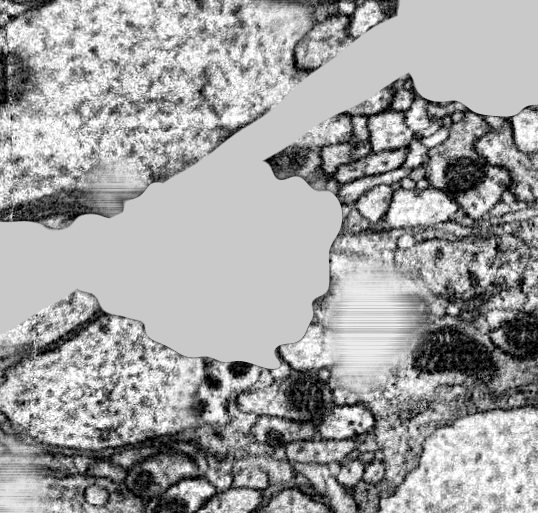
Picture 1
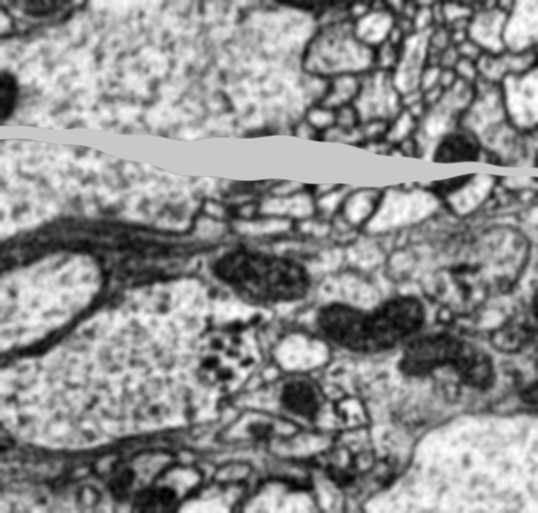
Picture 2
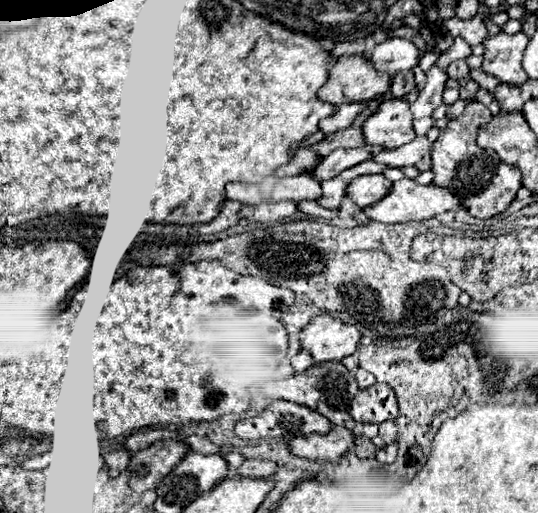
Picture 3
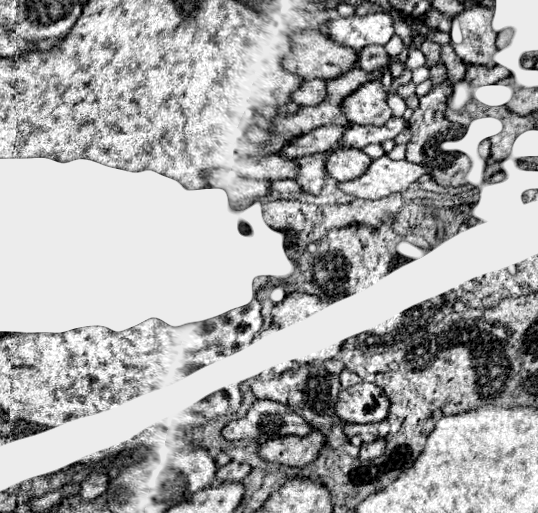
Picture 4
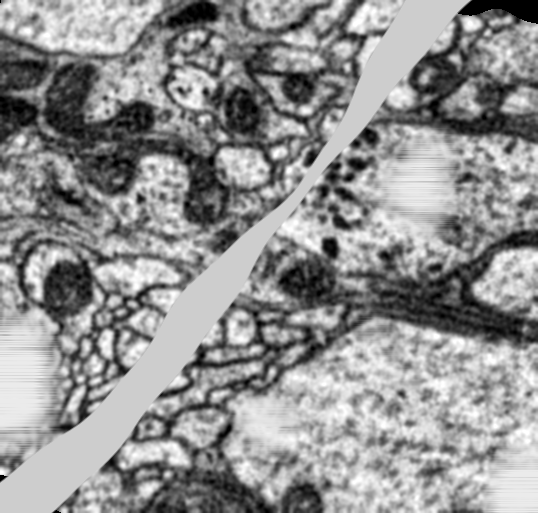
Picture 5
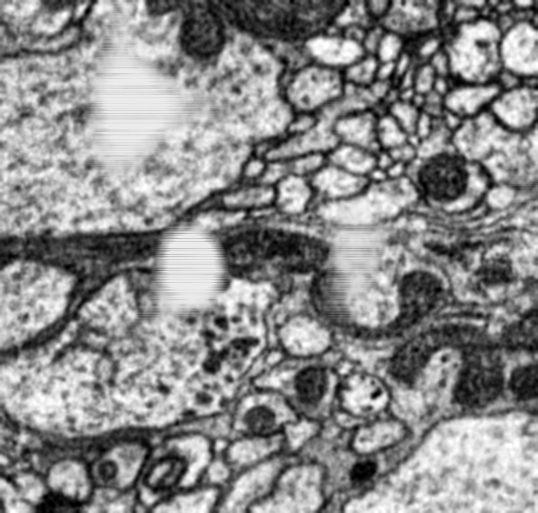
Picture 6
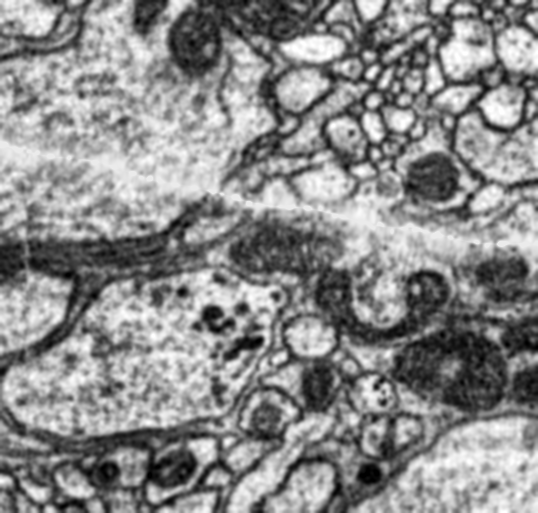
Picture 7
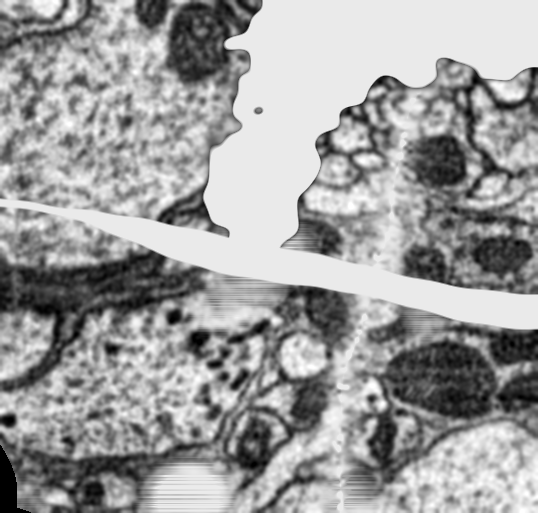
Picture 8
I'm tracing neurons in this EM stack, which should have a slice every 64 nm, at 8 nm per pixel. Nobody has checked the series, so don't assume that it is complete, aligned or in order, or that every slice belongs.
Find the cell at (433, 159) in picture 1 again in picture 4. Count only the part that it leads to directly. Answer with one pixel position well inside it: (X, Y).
(454, 156)

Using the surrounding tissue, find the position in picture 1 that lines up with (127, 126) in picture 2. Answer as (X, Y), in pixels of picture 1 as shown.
(117, 123)

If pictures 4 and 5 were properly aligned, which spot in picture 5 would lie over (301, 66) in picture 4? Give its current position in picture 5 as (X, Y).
(212, 420)

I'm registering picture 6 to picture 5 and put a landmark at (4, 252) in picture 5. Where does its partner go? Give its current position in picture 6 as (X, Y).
(507, 196)

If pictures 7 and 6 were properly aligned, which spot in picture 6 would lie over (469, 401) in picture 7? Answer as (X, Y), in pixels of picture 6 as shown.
(463, 400)

